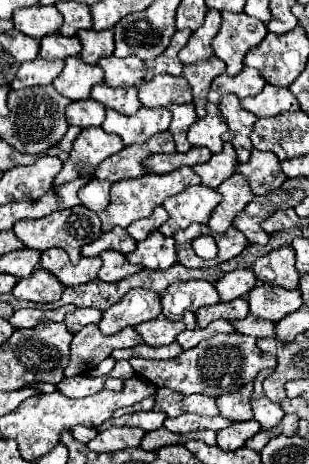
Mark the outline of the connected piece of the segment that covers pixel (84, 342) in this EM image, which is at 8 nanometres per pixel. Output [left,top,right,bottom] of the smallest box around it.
[64,324,142,378]

